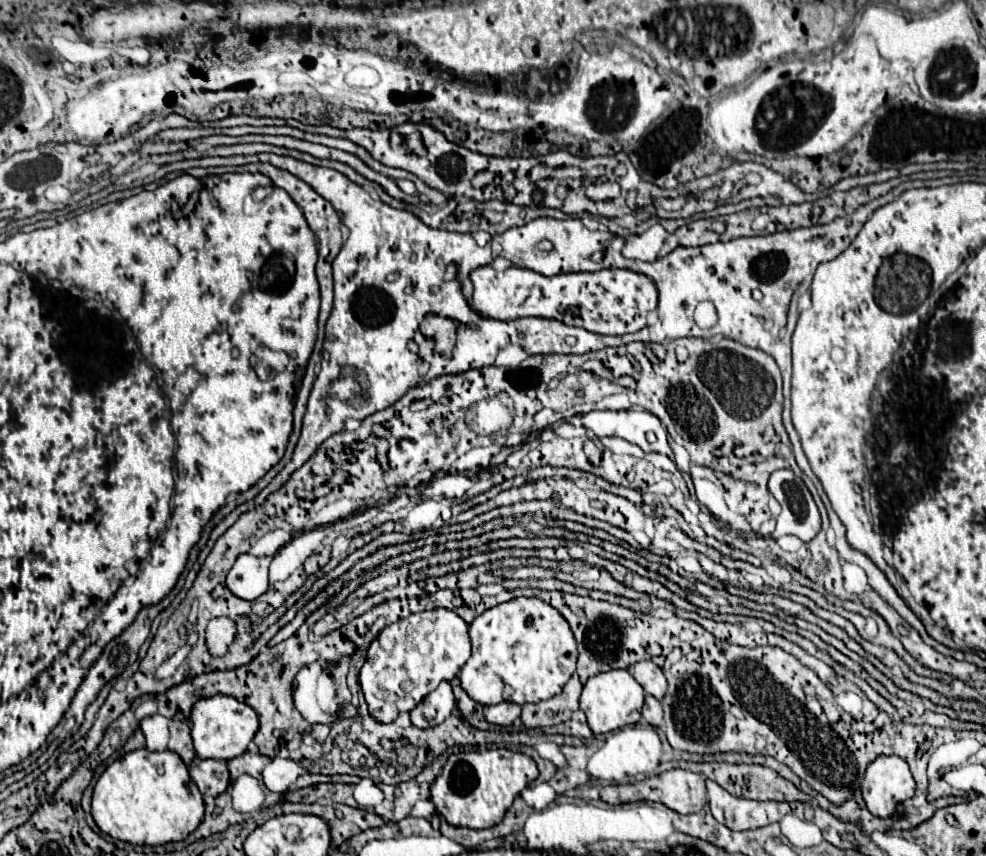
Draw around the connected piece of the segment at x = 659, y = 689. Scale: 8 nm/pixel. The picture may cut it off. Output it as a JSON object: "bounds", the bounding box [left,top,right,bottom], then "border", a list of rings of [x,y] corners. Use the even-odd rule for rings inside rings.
{"bounds":[633,661,667,699],"border":[[[639,661],[635,665],[635,669],[633,669],[633,677],[645,689],[645,693],[653,695],[655,699],[663,699],[665,697],[667,679],[665,679],[663,671],[655,663],[651,663],[651,661]]]}

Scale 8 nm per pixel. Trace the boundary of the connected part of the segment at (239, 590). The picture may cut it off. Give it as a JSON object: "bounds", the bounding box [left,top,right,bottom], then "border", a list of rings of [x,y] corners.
{"bounds":[227,555,271,601],"border":[[[239,555],[227,575],[227,587],[233,595],[253,601],[267,591],[267,569],[271,557]]]}

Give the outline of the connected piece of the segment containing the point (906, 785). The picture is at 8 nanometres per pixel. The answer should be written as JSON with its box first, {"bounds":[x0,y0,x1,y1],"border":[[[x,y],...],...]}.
{"bounds":[863,755,915,819],"border":[[[895,755],[875,759],[863,779],[863,799],[867,809],[881,819],[897,815],[899,805],[915,793],[915,781],[907,763]]]}

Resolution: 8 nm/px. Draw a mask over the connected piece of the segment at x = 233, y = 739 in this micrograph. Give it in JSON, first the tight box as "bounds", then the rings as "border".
{"bounds":[191,695,259,759],"border":[[[215,695],[211,699],[201,699],[195,703],[191,713],[191,735],[199,759],[233,759],[247,751],[247,745],[253,741],[259,729],[257,713],[247,705],[239,703],[235,697]]]}

